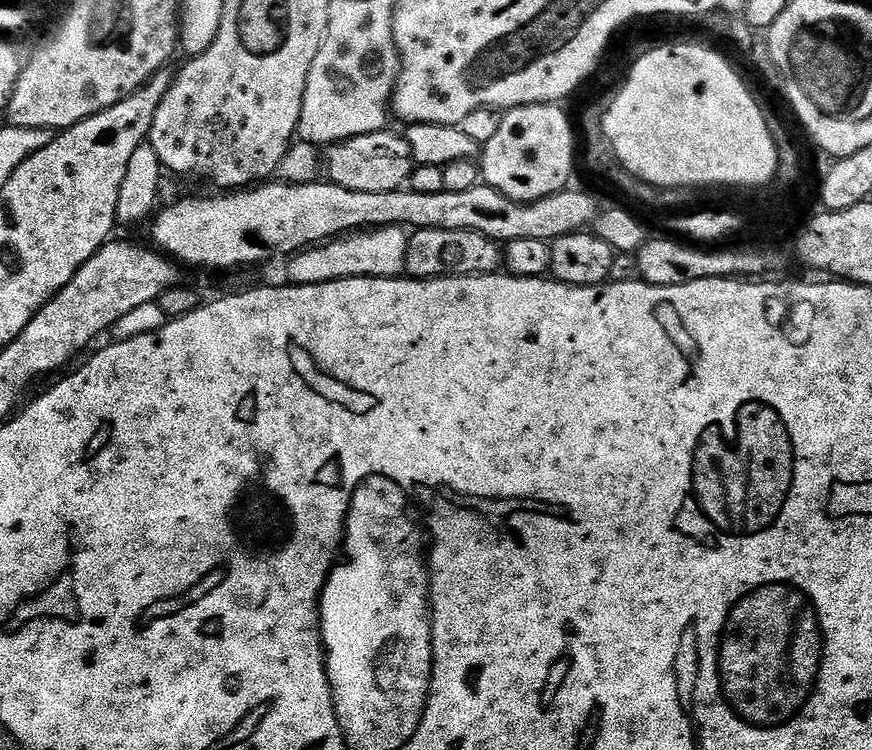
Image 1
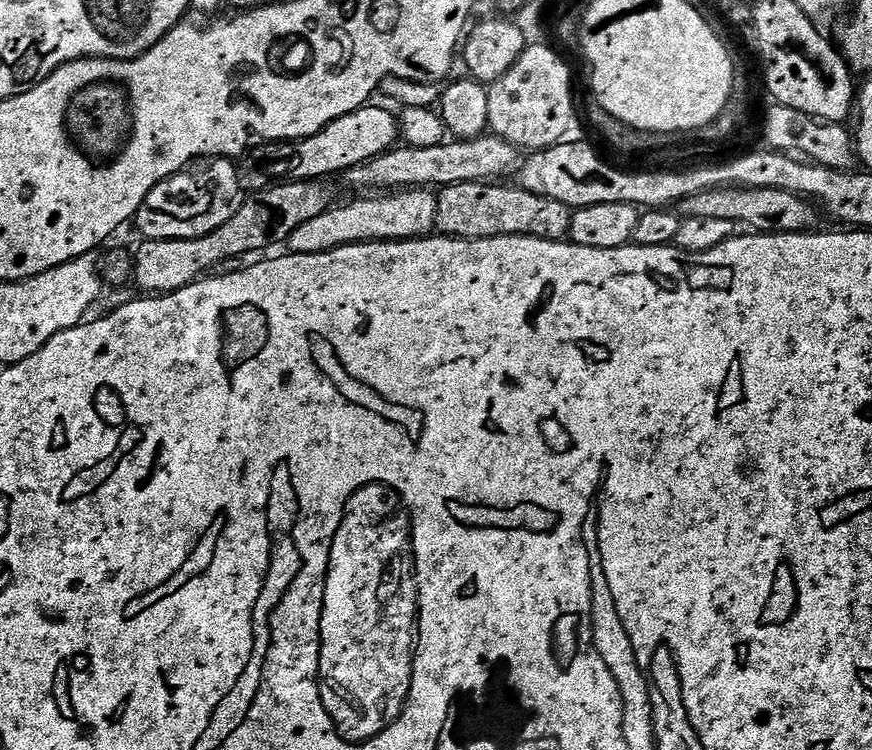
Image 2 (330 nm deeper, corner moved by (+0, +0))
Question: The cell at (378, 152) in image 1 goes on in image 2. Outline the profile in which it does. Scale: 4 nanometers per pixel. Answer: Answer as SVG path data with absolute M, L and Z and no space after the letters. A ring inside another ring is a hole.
M208 158L158 182L158 186L146 194L134 217L134 225L141 232L141 237L144 240L193 240L218 230L218 226L226 226L226 222L238 214L246 195L244 184L240 181L240 172L232 164L235 163L228 158Z

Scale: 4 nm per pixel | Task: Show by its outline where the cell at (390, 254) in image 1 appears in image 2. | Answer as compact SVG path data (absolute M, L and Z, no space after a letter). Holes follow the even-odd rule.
M409 188L365 196L368 196L365 200L352 200L349 204L337 203L316 218L310 218L310 222L298 226L287 238L287 251L318 254L347 244L365 244L375 240L422 240L436 232L438 202L435 191Z

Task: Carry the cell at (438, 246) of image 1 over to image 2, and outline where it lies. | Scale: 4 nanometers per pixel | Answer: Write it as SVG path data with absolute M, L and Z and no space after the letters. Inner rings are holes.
M458 182L443 185L436 192L438 202L436 232L442 236L453 236L456 240L481 240L499 236L533 236L543 240L568 240L573 209L554 198L546 198L542 194L530 194L530 190L522 190L519 186L509 184L508 182Z

